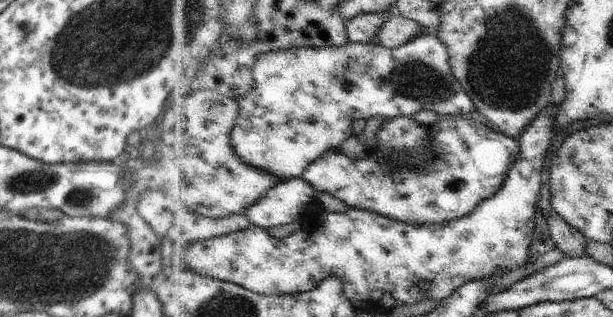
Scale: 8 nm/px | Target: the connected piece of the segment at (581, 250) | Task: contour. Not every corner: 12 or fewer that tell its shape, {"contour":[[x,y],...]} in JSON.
{"contour":[[563,215],[548,216],[549,244],[586,257],[588,238]]}

